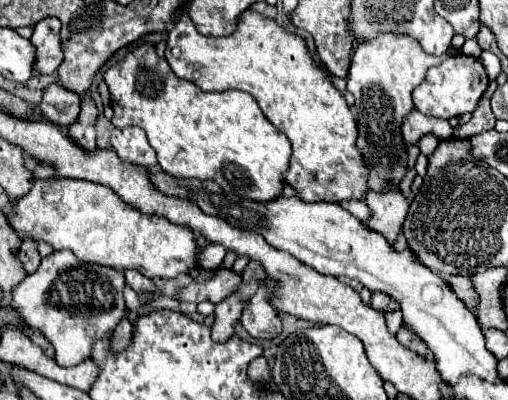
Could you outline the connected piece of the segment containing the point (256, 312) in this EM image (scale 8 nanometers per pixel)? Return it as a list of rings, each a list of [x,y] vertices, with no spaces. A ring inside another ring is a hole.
[[[264,280],[254,294],[254,298],[248,302],[248,306],[242,312],[242,326],[248,330],[250,336],[254,338],[266,338],[272,340],[274,336],[280,334],[282,324],[278,318],[278,312],[268,304],[268,294],[270,294],[272,282]]]

